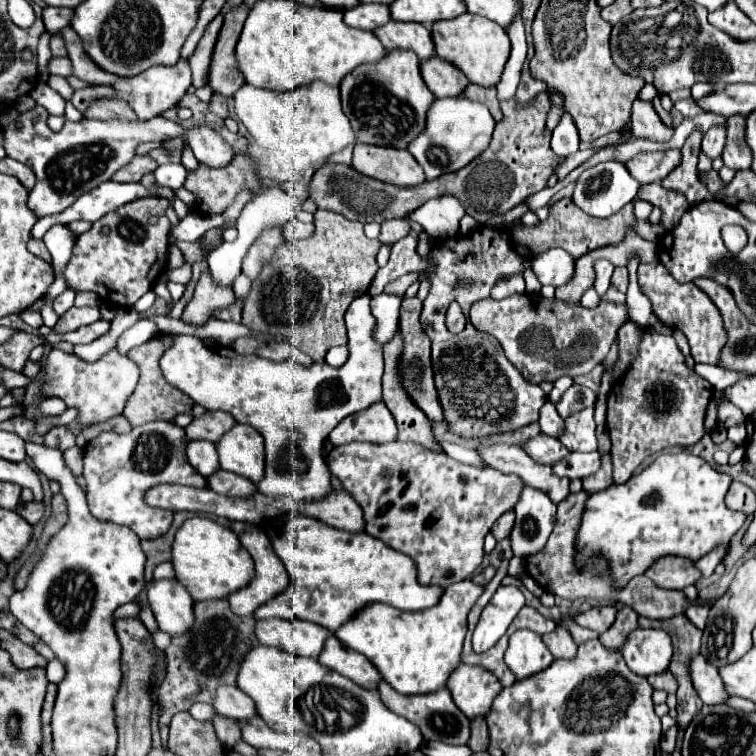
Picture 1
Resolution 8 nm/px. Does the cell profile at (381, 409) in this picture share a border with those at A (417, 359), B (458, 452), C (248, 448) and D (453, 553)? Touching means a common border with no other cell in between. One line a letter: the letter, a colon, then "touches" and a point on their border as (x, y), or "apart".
A: apart
B: apart
C: apart
D: touches (366, 442)

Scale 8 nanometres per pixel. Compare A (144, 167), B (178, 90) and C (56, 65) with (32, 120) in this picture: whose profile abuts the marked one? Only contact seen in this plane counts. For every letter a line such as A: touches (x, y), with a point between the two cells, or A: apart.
A: touches (122, 167)
B: touches (150, 119)
C: apart

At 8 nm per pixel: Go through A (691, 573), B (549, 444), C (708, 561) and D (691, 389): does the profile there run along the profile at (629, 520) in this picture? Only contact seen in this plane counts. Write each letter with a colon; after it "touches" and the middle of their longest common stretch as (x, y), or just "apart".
A: touches (668, 555)
B: apart
C: touches (711, 550)
D: touches (627, 480)

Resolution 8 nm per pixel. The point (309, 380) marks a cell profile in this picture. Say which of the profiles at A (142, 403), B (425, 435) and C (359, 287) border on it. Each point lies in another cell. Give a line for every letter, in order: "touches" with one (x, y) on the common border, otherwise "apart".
A: touches (167, 380)
B: touches (383, 373)
C: touches (344, 315)

